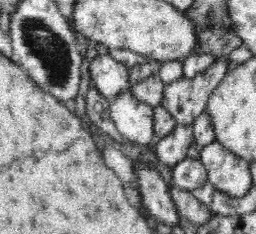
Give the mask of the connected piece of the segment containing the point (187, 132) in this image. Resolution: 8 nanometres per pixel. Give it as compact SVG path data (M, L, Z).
M178 124L166 137L153 142L153 150L158 159L172 169L186 158L192 143L194 143L193 124Z

